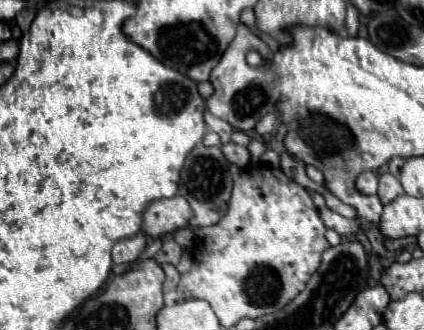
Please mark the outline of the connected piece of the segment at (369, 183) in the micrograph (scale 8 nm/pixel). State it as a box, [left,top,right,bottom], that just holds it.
[357,172,377,194]

